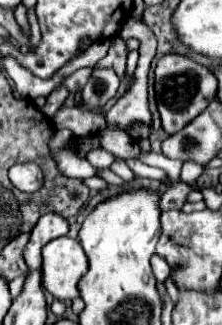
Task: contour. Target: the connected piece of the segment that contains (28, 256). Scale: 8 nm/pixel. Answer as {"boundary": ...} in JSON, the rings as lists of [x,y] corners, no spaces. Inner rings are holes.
{"boundary":[[[42,215],[40,221],[34,225],[34,229],[30,231],[30,239],[26,243],[26,249],[24,249],[24,261],[28,265],[28,271],[36,271],[40,269],[40,263],[42,263],[42,247],[56,239],[56,237],[62,237],[68,233],[68,221],[64,217],[58,217],[58,215]]]}

